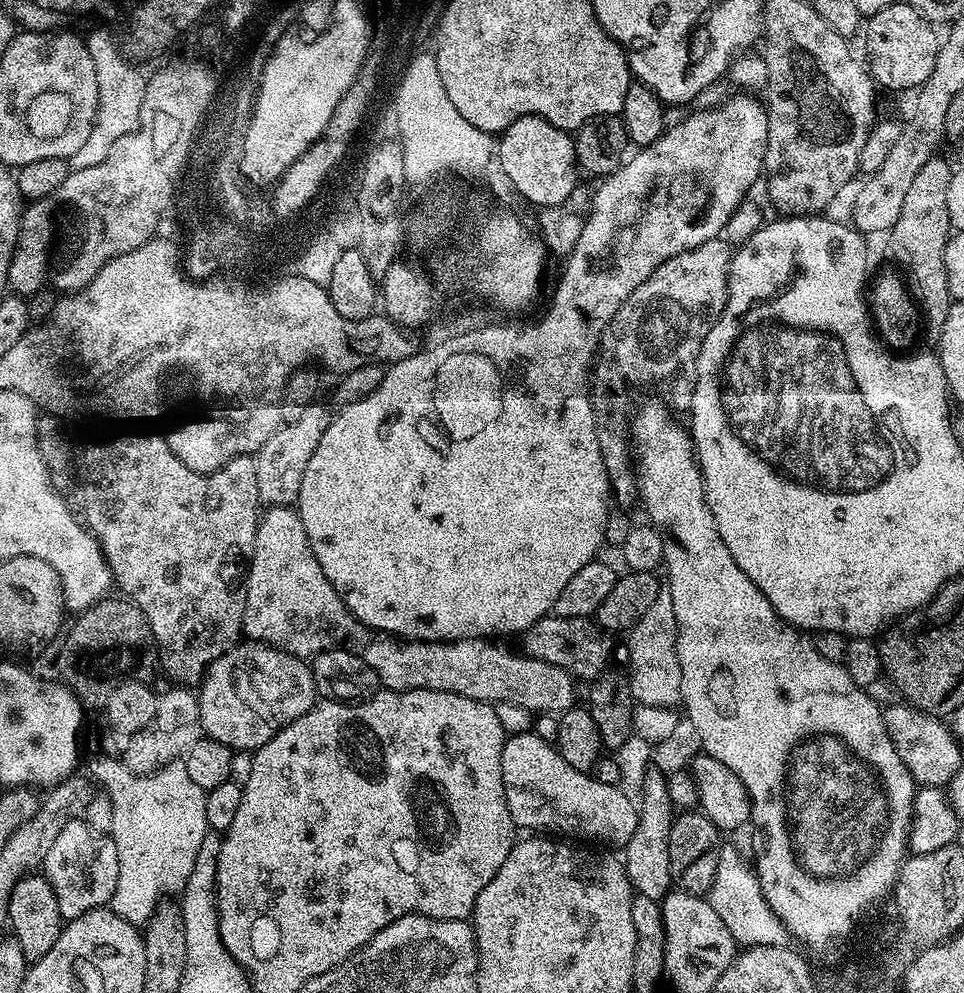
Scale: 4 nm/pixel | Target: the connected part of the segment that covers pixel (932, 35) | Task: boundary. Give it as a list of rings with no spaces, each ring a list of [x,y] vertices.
[[[906,2],[888,4],[881,12],[873,14],[872,21],[869,24],[867,21],[866,32],[867,28],[866,68],[881,89],[893,88],[896,92],[903,88],[916,90],[931,77],[934,64],[938,62],[942,40],[936,37],[937,29],[923,16],[919,7]]]

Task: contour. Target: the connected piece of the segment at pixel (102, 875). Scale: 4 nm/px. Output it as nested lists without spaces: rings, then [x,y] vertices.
[[[84,818],[68,820],[62,826],[62,834],[54,840],[54,846],[42,861],[43,875],[47,876],[56,892],[61,913],[69,917],[81,916],[91,908],[102,908],[109,903],[118,886],[118,851],[111,835],[100,835]]]

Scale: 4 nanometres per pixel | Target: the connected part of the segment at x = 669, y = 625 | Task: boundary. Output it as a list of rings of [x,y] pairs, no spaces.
[[[667,586],[661,587],[658,598],[650,605],[650,610],[638,618],[628,640],[628,654],[632,658],[632,699],[637,705],[646,707],[666,707],[675,709],[682,700],[682,670],[676,653],[676,619],[674,602]]]

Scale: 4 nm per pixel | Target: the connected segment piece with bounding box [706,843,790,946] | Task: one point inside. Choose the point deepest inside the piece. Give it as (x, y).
(736, 894)

